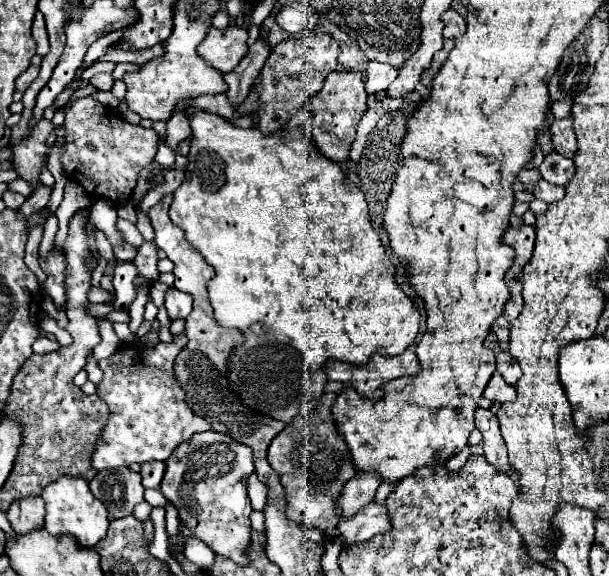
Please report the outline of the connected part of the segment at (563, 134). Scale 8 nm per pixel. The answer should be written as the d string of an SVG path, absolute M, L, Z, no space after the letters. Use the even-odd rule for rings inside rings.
M572 117L554 121L554 123L550 125L550 137L552 137L552 143L554 143L554 147L556 147L556 151L558 151L560 155L574 157L578 145L576 145L574 129L572 129Z

